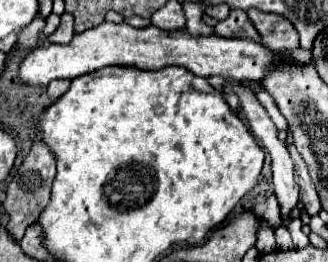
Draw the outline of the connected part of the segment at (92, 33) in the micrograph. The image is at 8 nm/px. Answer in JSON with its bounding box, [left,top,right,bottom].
[17,24,311,86]

